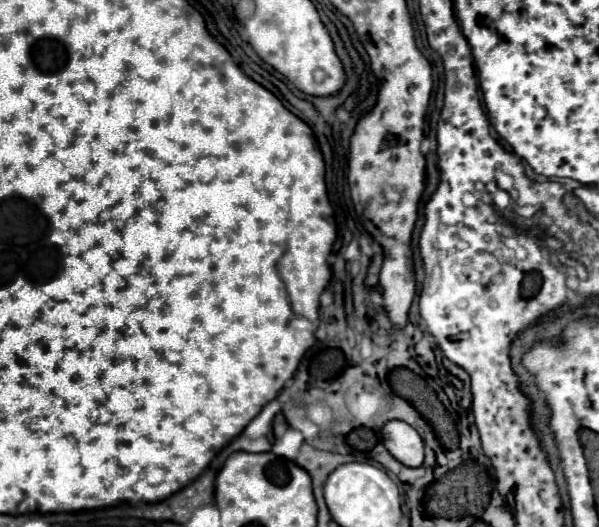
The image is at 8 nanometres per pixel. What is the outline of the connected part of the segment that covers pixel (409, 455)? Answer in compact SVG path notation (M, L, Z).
M388 421L382 427L384 447L404 465L420 467L424 463L424 443L414 427L404 421Z

